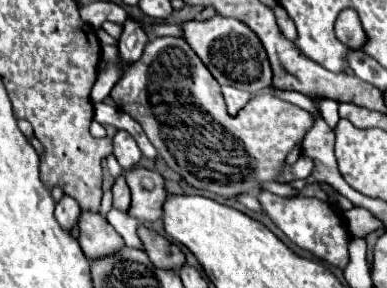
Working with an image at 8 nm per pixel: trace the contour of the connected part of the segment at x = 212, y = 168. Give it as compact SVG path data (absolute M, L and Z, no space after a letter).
M159 36L149 40L145 44L143 56L135 64L125 66L123 78L111 90L111 98L119 110L127 112L143 126L157 154L167 162L169 168L181 174L187 184L227 198L249 190L259 192L261 182L275 180L281 164L285 162L285 156L295 148L295 144L303 140L305 132L311 128L311 122L315 122L309 112L269 94L257 96L243 110L239 110L237 116L229 116L217 80L197 58L191 46L185 40L173 36Z

